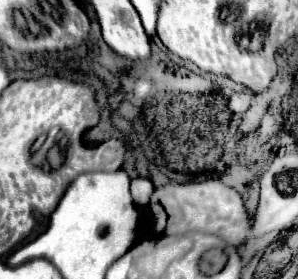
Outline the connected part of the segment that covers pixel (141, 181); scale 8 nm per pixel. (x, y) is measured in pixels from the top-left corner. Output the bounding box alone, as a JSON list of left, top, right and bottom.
[132,178,154,206]

